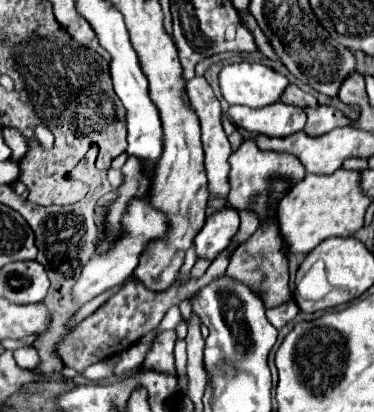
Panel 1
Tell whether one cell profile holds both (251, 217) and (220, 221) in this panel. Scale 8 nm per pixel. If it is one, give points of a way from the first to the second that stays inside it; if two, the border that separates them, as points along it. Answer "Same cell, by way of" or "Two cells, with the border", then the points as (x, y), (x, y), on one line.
Two cells, with the border (231, 242), (231, 239), (234, 237), (234, 235), (237, 234), (240, 227), (239, 211)

